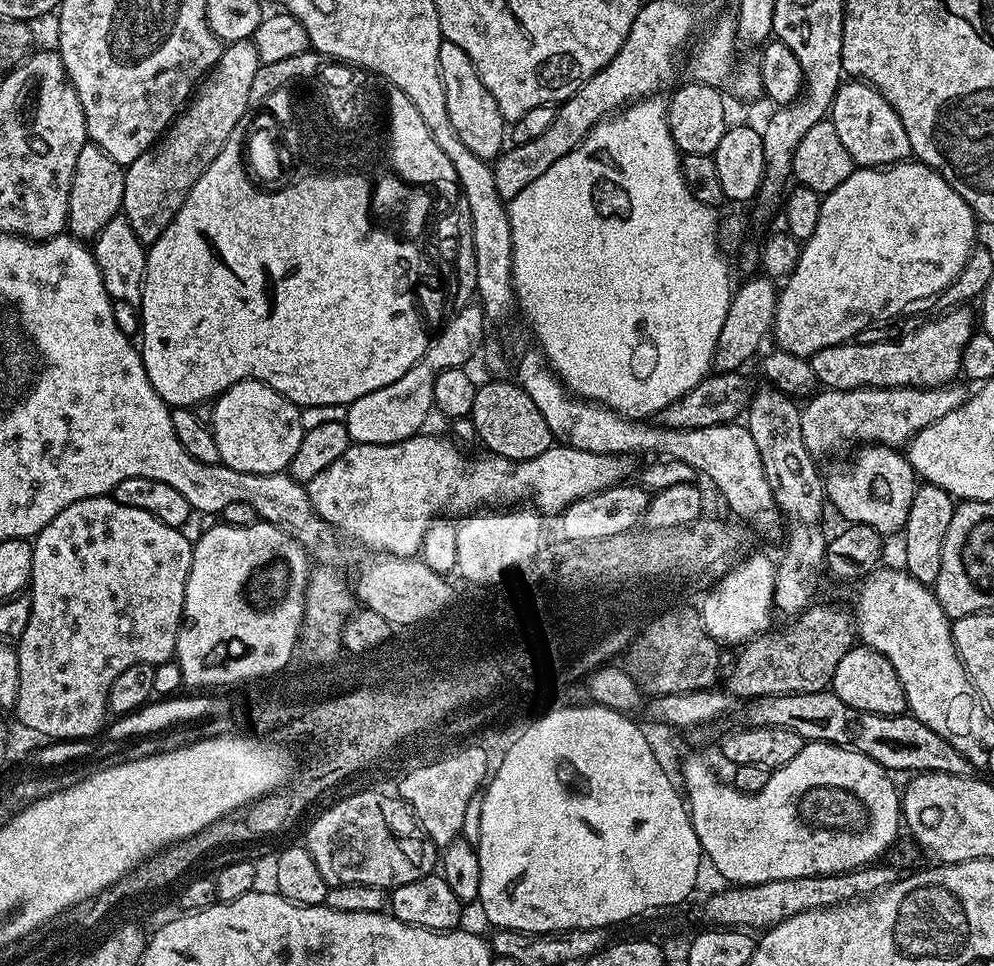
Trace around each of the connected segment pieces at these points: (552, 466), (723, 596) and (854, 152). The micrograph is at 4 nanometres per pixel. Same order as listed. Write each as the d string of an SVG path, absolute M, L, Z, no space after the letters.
M417 434L397 444L349 443L348 449L334 458L334 462L330 462L330 466L326 466L318 478L307 481L308 497L316 513L337 533L345 532L348 536L357 536L364 544L373 544L377 553L412 558L421 551L424 535L433 517L452 514L450 512L472 514L485 506L516 506L521 502L531 502L544 514L559 514L575 500L625 483L631 477L628 475L632 471L635 473L638 468L632 461L635 459L628 454L594 454L590 450L567 446L547 448L538 454L538 458L529 460L507 460L491 454L483 454L475 460L472 456L464 457L459 443L451 444L440 436L424 435Z
M756 550L738 562L720 581L703 593L701 600L704 601L698 604L700 620L708 629L708 635L717 641L729 640L739 645L767 633L773 627L776 564L772 556L763 556L761 552Z
M855 78L841 83L834 94L830 119L834 130L838 130L842 146L846 146L850 158L861 168L886 168L912 156L910 137L906 135L906 126L902 126L902 118L894 114L894 106L890 106L890 102L886 102L872 84Z

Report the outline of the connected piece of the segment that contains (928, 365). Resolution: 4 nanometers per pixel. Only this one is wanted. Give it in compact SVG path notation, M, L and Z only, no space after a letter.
M967 307L945 311L913 332L897 340L880 340L877 344L849 342L826 346L810 358L817 385L834 390L859 388L940 388L961 375L962 350L974 331L974 316Z

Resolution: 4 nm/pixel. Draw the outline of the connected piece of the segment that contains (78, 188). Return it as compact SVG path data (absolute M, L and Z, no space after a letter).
M86 143L74 162L74 178L68 199L67 231L77 240L95 241L96 236L123 209L124 206L124 168L110 154L106 154L94 143Z

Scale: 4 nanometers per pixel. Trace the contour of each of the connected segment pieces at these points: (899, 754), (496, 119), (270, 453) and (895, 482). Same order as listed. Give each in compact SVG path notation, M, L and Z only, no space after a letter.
M831 690L795 692L789 696L757 696L749 699L745 704L748 705L744 708L743 723L747 727L782 726L786 730L794 730L794 734L798 734L806 742L821 740L827 744L849 748L858 754L866 754L866 758L874 758L874 762L878 762L883 768L893 773L949 772L955 776L971 776L974 772L972 763L961 752L954 750L954 746L950 746L946 738L934 734L934 730L930 730L930 726L926 726L918 717L911 714L883 716L882 714L870 714L866 710L854 710L854 706L846 706L846 702L842 702L842 698L838 698Z
M444 40L441 43L438 66L442 74L442 86L446 90L446 111L450 114L455 133L462 138L470 154L478 154L478 158L489 162L495 161L506 148L506 121L498 110L498 102L494 102L494 94L490 94L482 78L478 78L478 70L474 70L474 62L470 62L466 50L462 50L462 46L454 46L454 42Z
M239 380L237 384L220 393L211 408L210 427L214 442L218 442L220 463L250 474L274 474L285 471L298 454L298 446L305 433L300 421L301 409L291 404L283 394L273 390L269 384L264 384L261 380Z
M874 444L864 446L859 449L860 452L853 458L852 464L840 464L837 468L832 468L826 472L826 484L829 489L832 488L836 493L831 493L830 504L837 508L848 524L861 524L870 526L878 530L880 535L885 538L891 538L892 535L903 533L906 526L906 520L909 517L910 506L914 501L915 492L918 487L918 477L912 469L912 463L908 461L907 455L903 451L895 448L885 448L883 444Z

